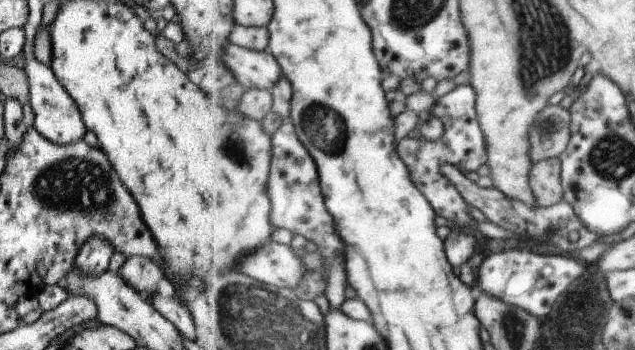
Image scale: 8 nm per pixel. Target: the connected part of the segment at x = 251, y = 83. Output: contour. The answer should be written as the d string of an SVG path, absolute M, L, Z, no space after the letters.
M229 41L224 48L222 59L222 63L239 79L238 90L271 90L283 77L278 59L265 50L250 50Z

